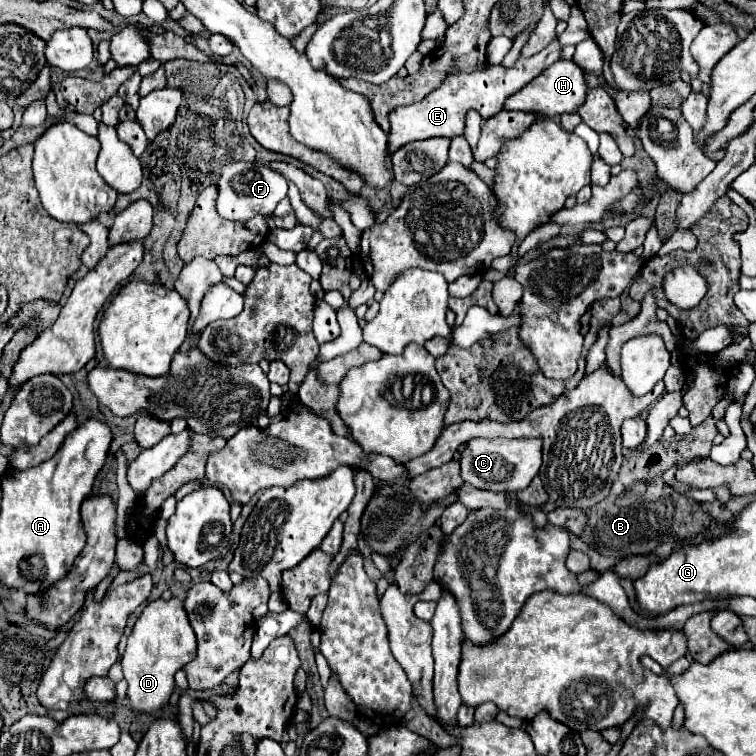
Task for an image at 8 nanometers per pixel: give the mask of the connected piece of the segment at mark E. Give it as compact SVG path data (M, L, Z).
M554 39L546 49L542 49L538 55L528 59L518 59L512 69L504 69L502 65L490 65L484 71L474 73L454 73L446 79L446 85L438 87L430 95L426 95L420 103L412 103L408 107L396 107L392 113L388 113L390 119L390 133L388 133L388 153L392 155L400 147L412 141L420 139L432 139L432 137L454 137L464 135L464 113L468 109L476 109L482 119L492 117L492 113L502 111L504 99L528 85L534 77L538 77L546 67L550 67L554 61L560 59L562 47L558 39Z

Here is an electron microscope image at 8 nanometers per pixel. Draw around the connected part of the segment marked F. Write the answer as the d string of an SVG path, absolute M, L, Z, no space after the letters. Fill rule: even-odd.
M234 161L224 165L218 181L218 197L216 197L216 211L222 219L228 221L246 221L256 215L272 215L276 205L286 197L288 185L286 179L276 173L270 167L258 167L254 163L244 163L244 161ZM234 179L240 179L240 185L234 187Z

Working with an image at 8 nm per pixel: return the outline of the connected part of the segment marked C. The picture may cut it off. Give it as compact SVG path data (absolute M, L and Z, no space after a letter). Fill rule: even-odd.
M474 437L460 453L460 477L478 489L516 493L530 485L542 463L540 441L512 441L512 439L480 439Z

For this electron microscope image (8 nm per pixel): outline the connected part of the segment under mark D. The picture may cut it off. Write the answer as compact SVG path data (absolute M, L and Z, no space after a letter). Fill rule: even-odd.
M154 599L138 615L132 635L122 657L124 679L128 681L128 697L134 711L156 713L160 711L172 691L174 691L174 673L182 669L196 655L196 637L190 627L190 621L180 599Z

